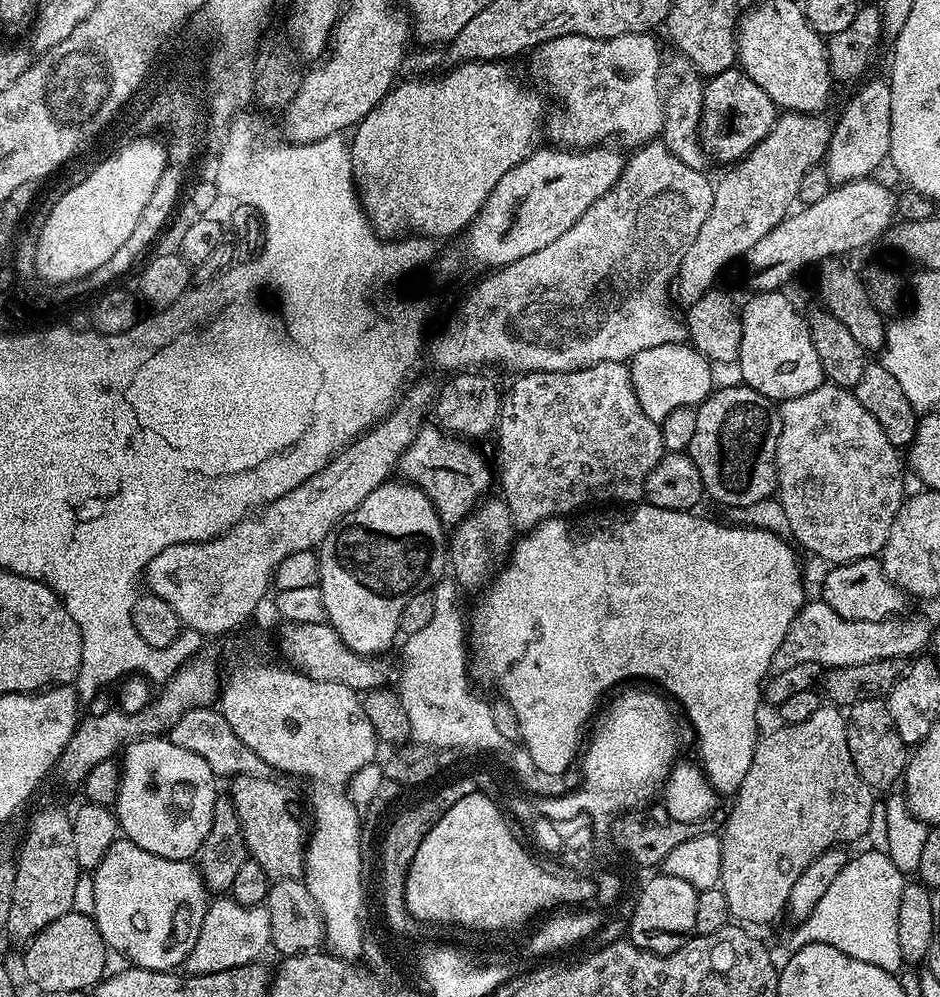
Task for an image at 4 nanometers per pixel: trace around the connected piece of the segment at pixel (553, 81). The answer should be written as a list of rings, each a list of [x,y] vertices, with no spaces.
[[[631,32],[614,38],[563,36],[531,49],[532,68],[548,87],[547,95],[556,96],[560,109],[546,120],[546,136],[553,145],[583,150],[603,145],[611,136],[621,136],[628,150],[651,144],[664,131],[665,97],[660,96],[660,44],[655,35]]]

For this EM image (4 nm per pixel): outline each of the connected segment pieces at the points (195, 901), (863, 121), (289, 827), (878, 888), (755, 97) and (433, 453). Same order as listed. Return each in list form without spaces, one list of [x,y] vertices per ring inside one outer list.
[[[118,838],[106,850],[106,858],[91,873],[92,908],[98,930],[105,944],[113,953],[121,952],[125,961],[138,968],[149,968],[155,972],[176,970],[194,950],[198,934],[202,930],[202,918],[210,903],[209,889],[204,887],[199,867],[192,860],[174,861],[150,854],[126,838]]]
[[[884,78],[867,80],[865,79],[859,85],[861,88],[849,98],[848,105],[840,112],[840,121],[835,121],[832,130],[832,137],[828,143],[828,151],[822,161],[822,168],[828,171],[828,176],[832,179],[833,185],[871,177],[875,173],[872,171],[880,163],[885,163],[888,160],[888,151],[890,150],[890,86],[887,79]]]
[[[238,776],[235,777],[231,781],[232,784],[232,792],[230,791],[230,799],[232,805],[234,806],[234,810],[238,814],[238,818],[240,819],[240,825],[242,826],[242,838],[246,842],[246,846],[248,847],[248,854],[250,859],[254,862],[258,862],[258,866],[262,866],[262,870],[266,870],[266,874],[268,875],[269,881],[275,882],[277,880],[294,880],[304,875],[304,856],[306,853],[306,824],[303,824],[300,821],[300,812],[296,809],[296,804],[292,801],[292,796],[287,792],[286,789],[283,788],[280,784],[275,784],[275,779],[265,778],[262,776]]]
[[[870,850],[849,859],[807,919],[796,926],[790,938],[793,949],[813,943],[826,944],[893,974],[903,967],[898,945],[898,909],[906,878],[890,862],[888,854],[879,851]]]
[[[734,66],[722,74],[711,77],[704,85],[704,105],[702,106],[702,118],[700,119],[700,143],[704,145],[709,157],[727,162],[739,162],[747,156],[749,150],[758,146],[766,134],[776,125],[778,109],[776,103],[739,67]]]
[[[417,438],[402,454],[398,472],[407,483],[416,485],[423,490],[426,498],[430,498],[444,525],[455,526],[468,519],[477,505],[489,495],[488,487],[491,484],[493,487],[494,472],[488,469],[487,462],[480,456],[448,456],[458,451],[461,444],[459,439],[448,439],[452,440],[436,440],[427,444],[424,438]]]

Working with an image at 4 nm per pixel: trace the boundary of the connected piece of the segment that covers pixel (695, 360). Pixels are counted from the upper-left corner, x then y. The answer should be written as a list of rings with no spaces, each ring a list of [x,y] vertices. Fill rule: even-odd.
[[[688,342],[644,349],[631,359],[630,367],[632,385],[638,394],[638,402],[642,402],[642,411],[645,412],[646,418],[657,422],[663,422],[679,408],[698,406],[714,391],[713,365],[707,356],[703,356]]]

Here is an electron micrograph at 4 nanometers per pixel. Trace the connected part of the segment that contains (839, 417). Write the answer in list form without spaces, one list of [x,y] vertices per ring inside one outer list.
[[[831,382],[820,384],[810,394],[781,401],[779,409],[783,424],[776,455],[776,492],[793,536],[832,566],[879,555],[906,498],[901,453],[886,438],[874,416],[858,402],[855,393]]]

